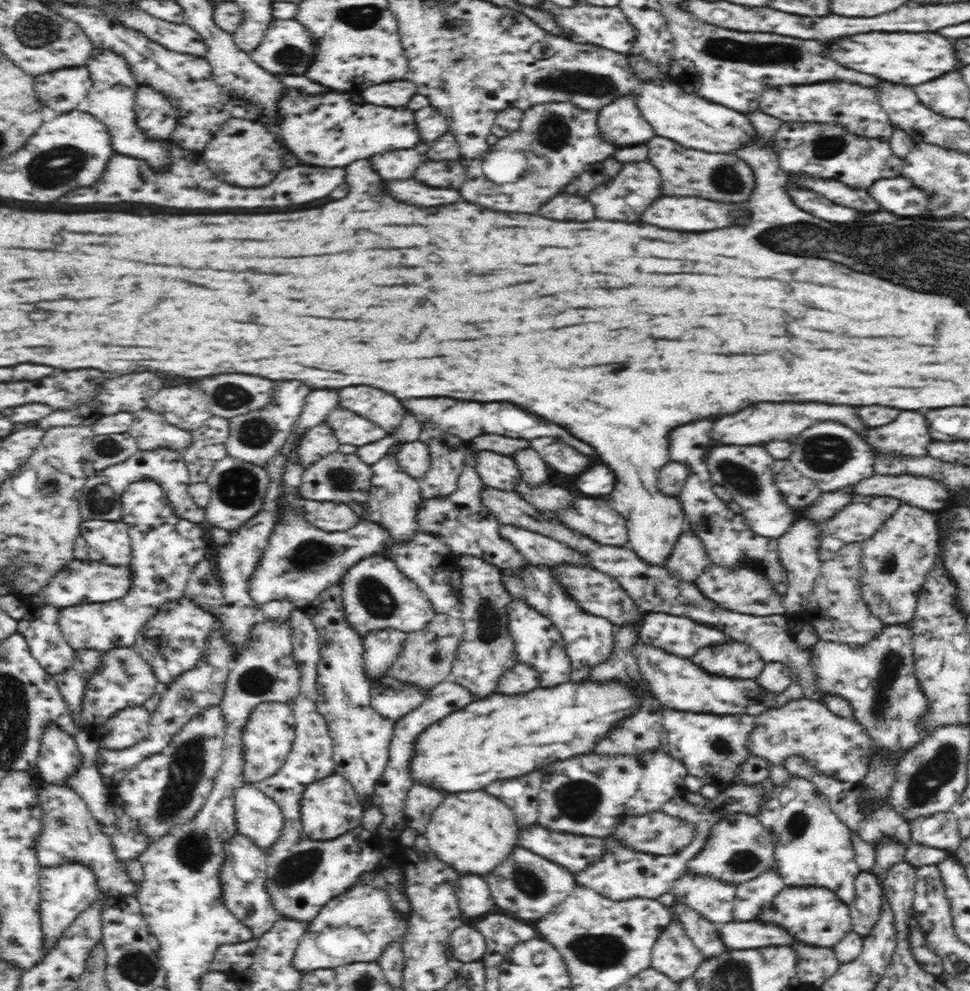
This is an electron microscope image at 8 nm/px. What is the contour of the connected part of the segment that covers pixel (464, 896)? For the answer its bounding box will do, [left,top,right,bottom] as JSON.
[456,876,494,918]

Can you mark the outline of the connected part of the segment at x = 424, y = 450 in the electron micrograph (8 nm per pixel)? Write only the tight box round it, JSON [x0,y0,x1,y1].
[396,440,431,479]

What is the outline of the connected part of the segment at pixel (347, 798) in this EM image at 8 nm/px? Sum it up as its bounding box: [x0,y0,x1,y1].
[299,773,364,842]

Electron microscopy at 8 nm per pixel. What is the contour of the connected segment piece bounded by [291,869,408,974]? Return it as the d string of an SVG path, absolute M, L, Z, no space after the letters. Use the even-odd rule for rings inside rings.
M379 869L364 872L350 890L335 896L309 922L296 947L291 965L303 974L348 963L376 963L390 942L403 942L407 930L407 920L392 909L388 883Z

